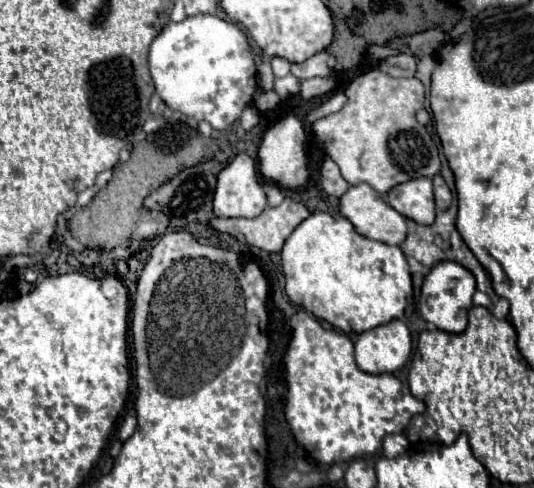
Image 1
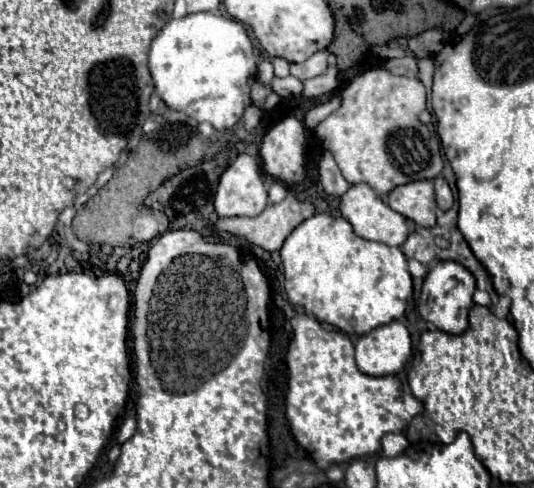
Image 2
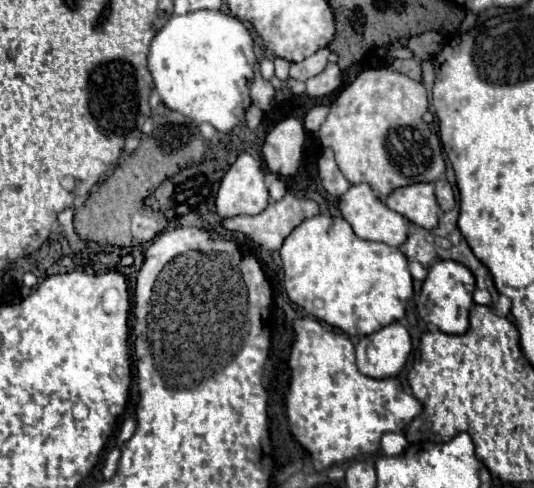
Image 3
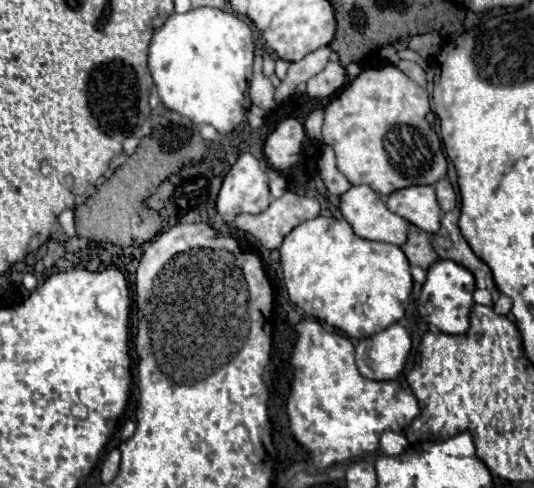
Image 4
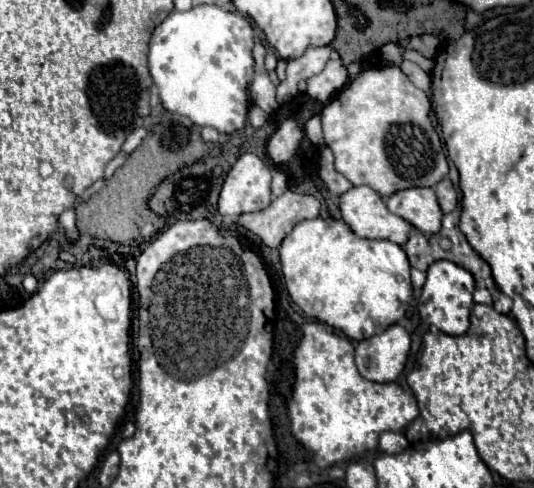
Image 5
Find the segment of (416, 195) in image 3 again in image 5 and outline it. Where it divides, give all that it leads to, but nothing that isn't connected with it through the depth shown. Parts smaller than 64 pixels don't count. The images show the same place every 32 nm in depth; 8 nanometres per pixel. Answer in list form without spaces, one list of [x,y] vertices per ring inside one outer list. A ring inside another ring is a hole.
[[[408,188],[394,192],[386,206],[392,214],[404,218],[424,234],[436,234],[442,222],[442,210],[432,188]]]

